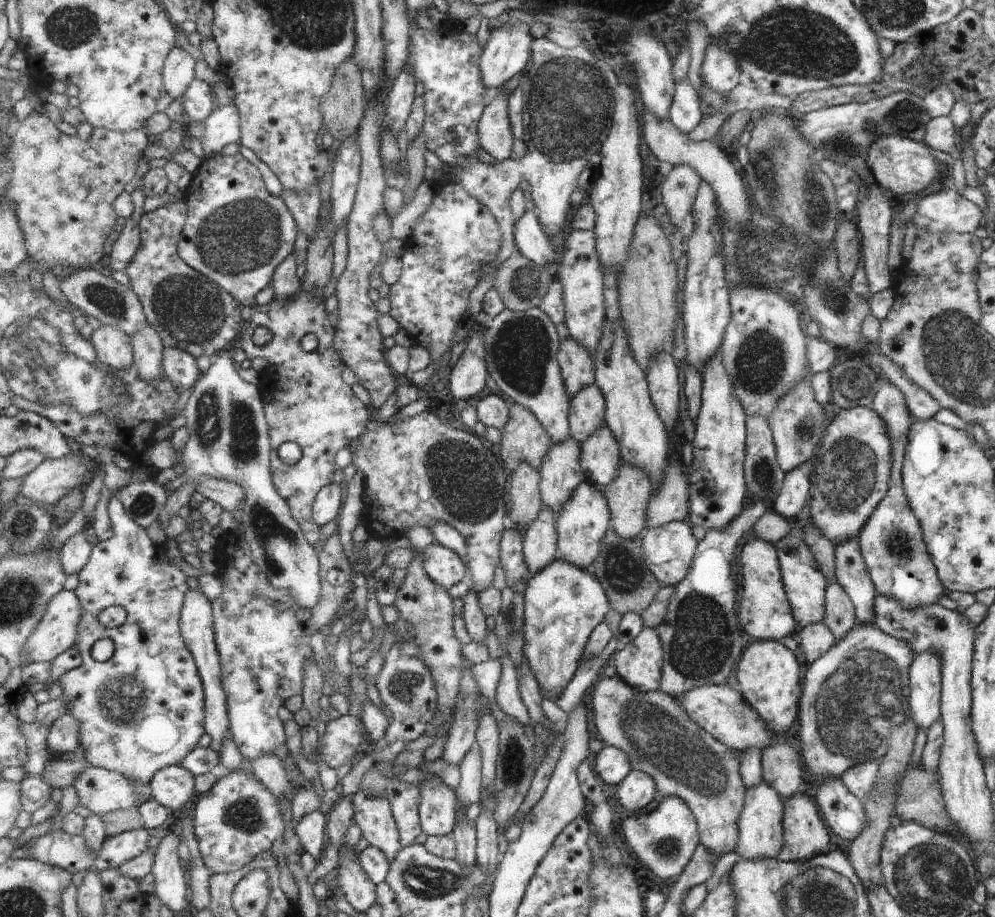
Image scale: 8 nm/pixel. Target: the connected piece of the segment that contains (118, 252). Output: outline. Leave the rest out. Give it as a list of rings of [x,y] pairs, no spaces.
[[[132,218],[126,220],[126,224],[120,228],[115,236],[111,254],[111,268],[116,272],[124,272],[136,258],[136,254],[142,246],[141,222]]]

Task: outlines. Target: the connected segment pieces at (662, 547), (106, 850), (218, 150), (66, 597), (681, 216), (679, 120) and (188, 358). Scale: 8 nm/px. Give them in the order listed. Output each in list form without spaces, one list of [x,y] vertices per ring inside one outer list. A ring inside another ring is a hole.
[[[676,521],[662,528],[646,530],[642,535],[646,562],[664,587],[677,587],[690,574],[693,560],[697,558],[698,538],[692,533],[689,522]]]
[[[146,828],[109,837],[100,850],[96,868],[101,872],[132,862],[148,850],[150,837],[150,832]]]
[[[237,105],[217,107],[210,118],[206,120],[203,150],[204,157],[218,156],[224,154],[224,148],[231,143],[242,142],[241,120]]]
[[[66,588],[50,602],[49,612],[34,637],[26,644],[32,662],[53,662],[76,646],[78,628],[84,618],[82,600],[75,590]]]
[[[677,166],[669,170],[667,180],[662,184],[664,204],[670,214],[674,234],[680,239],[687,239],[691,233],[700,181],[696,168]]]
[[[684,78],[677,83],[671,118],[684,134],[692,134],[703,118],[700,95],[696,92],[696,88],[692,86],[689,78]]]
[[[166,346],[164,352],[164,370],[168,378],[172,378],[172,382],[182,390],[183,396],[189,395],[204,375],[195,356],[182,348],[170,346]]]

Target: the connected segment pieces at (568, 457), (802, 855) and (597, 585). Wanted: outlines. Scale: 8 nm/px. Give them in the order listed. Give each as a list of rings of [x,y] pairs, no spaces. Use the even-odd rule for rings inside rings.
[[[570,436],[566,442],[556,444],[553,442],[553,448],[550,450],[547,459],[542,468],[541,492],[543,500],[547,506],[550,506],[559,514],[564,510],[564,506],[570,502],[570,498],[574,496],[574,490],[589,480],[589,474],[582,466],[582,443],[576,440],[574,436]]]
[[[795,793],[784,799],[784,846],[776,859],[804,862],[830,852],[830,834],[820,814],[806,794]]]
[[[562,556],[554,564],[550,564],[546,570],[531,577],[525,595],[526,618],[523,654],[526,654],[536,678],[540,680],[545,698],[556,701],[564,694],[568,684],[577,675],[585,659],[586,648],[590,646],[590,640],[593,639],[594,631],[600,624],[606,622],[606,616],[614,609],[613,604],[610,602],[605,585],[601,583],[601,580],[598,580],[595,573],[572,564]]]

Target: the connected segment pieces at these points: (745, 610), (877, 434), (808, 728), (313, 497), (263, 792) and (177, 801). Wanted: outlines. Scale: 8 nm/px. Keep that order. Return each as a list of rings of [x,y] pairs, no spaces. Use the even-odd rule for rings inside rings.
[[[755,536],[753,540],[747,540],[742,546],[740,563],[740,575],[742,576],[742,600],[740,600],[741,625],[748,636],[754,641],[758,640],[780,640],[786,636],[796,635],[795,628],[798,626],[784,585],[782,584],[780,564],[776,554],[776,548],[770,542]]]
[[[870,407],[841,409],[825,428],[810,464],[810,518],[832,543],[857,538],[860,528],[886,496],[892,468],[890,438],[882,418]]]
[[[854,624],[848,634],[824,654],[809,664],[802,680],[802,694],[799,697],[798,740],[802,745],[802,762],[810,780],[822,784],[826,778],[840,778],[846,769],[864,764],[874,758],[880,759],[888,748],[890,734],[910,714],[908,704],[909,670],[915,653],[898,638],[892,638],[875,624]]]
[[[332,211],[330,218],[322,220],[320,234],[309,242],[307,271],[301,279],[302,292],[288,302],[275,297],[269,304],[257,304],[252,308],[253,315],[245,322],[241,335],[241,346],[248,359],[266,358],[270,366],[282,366],[280,370],[274,370],[282,374],[283,383],[264,388],[264,396],[272,398],[265,402],[272,435],[272,472],[278,492],[288,499],[294,518],[300,522],[313,545],[323,542],[322,527],[314,518],[314,507],[321,490],[334,484],[339,468],[336,454],[362,436],[374,417],[371,408],[356,396],[344,378],[347,364],[335,347],[337,328],[328,318],[326,300],[312,292],[314,288],[324,288],[334,280],[333,239],[337,229]],[[262,326],[272,331],[273,339],[267,346],[257,347],[254,336]],[[308,334],[315,334],[319,339],[318,349],[314,352],[306,352],[302,348],[302,338]],[[286,442],[297,442],[303,451],[302,459],[295,465],[286,464],[280,458],[278,448]]]
[[[241,767],[231,770],[229,774],[217,780],[208,792],[202,794],[195,809],[194,827],[201,854],[214,875],[234,873],[248,866],[264,852],[272,850],[274,842],[278,838],[283,838],[286,832],[286,822],[278,796],[273,794],[254,773],[247,774]]]
[[[171,766],[156,773],[151,790],[154,800],[177,812],[196,796],[196,775],[186,767]]]

